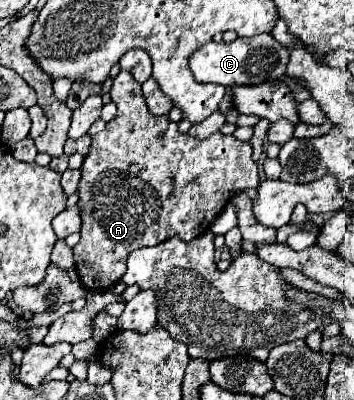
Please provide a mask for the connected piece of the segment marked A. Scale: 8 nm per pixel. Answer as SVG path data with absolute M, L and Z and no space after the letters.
M120 71L110 89L112 101L118 107L118 117L106 123L106 129L92 137L92 149L82 165L82 185L78 189L82 211L82 239L74 247L74 261L80 283L88 291L104 291L122 279L126 273L126 257L140 247L152 247L168 237L190 241L206 233L212 219L224 209L236 193L248 187L258 187L260 177L252 161L252 145L238 141L234 135L214 133L210 139L196 139L178 131L178 123L166 115L152 115L142 95L142 85L128 73Z

